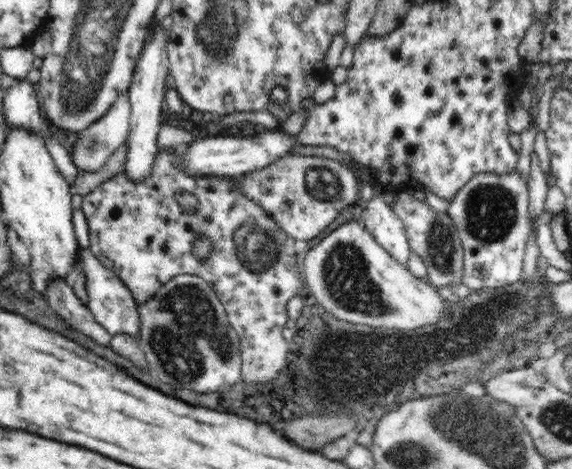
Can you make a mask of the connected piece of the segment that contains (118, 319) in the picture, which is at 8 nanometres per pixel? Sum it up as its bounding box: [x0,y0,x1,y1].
[78,247,142,337]

